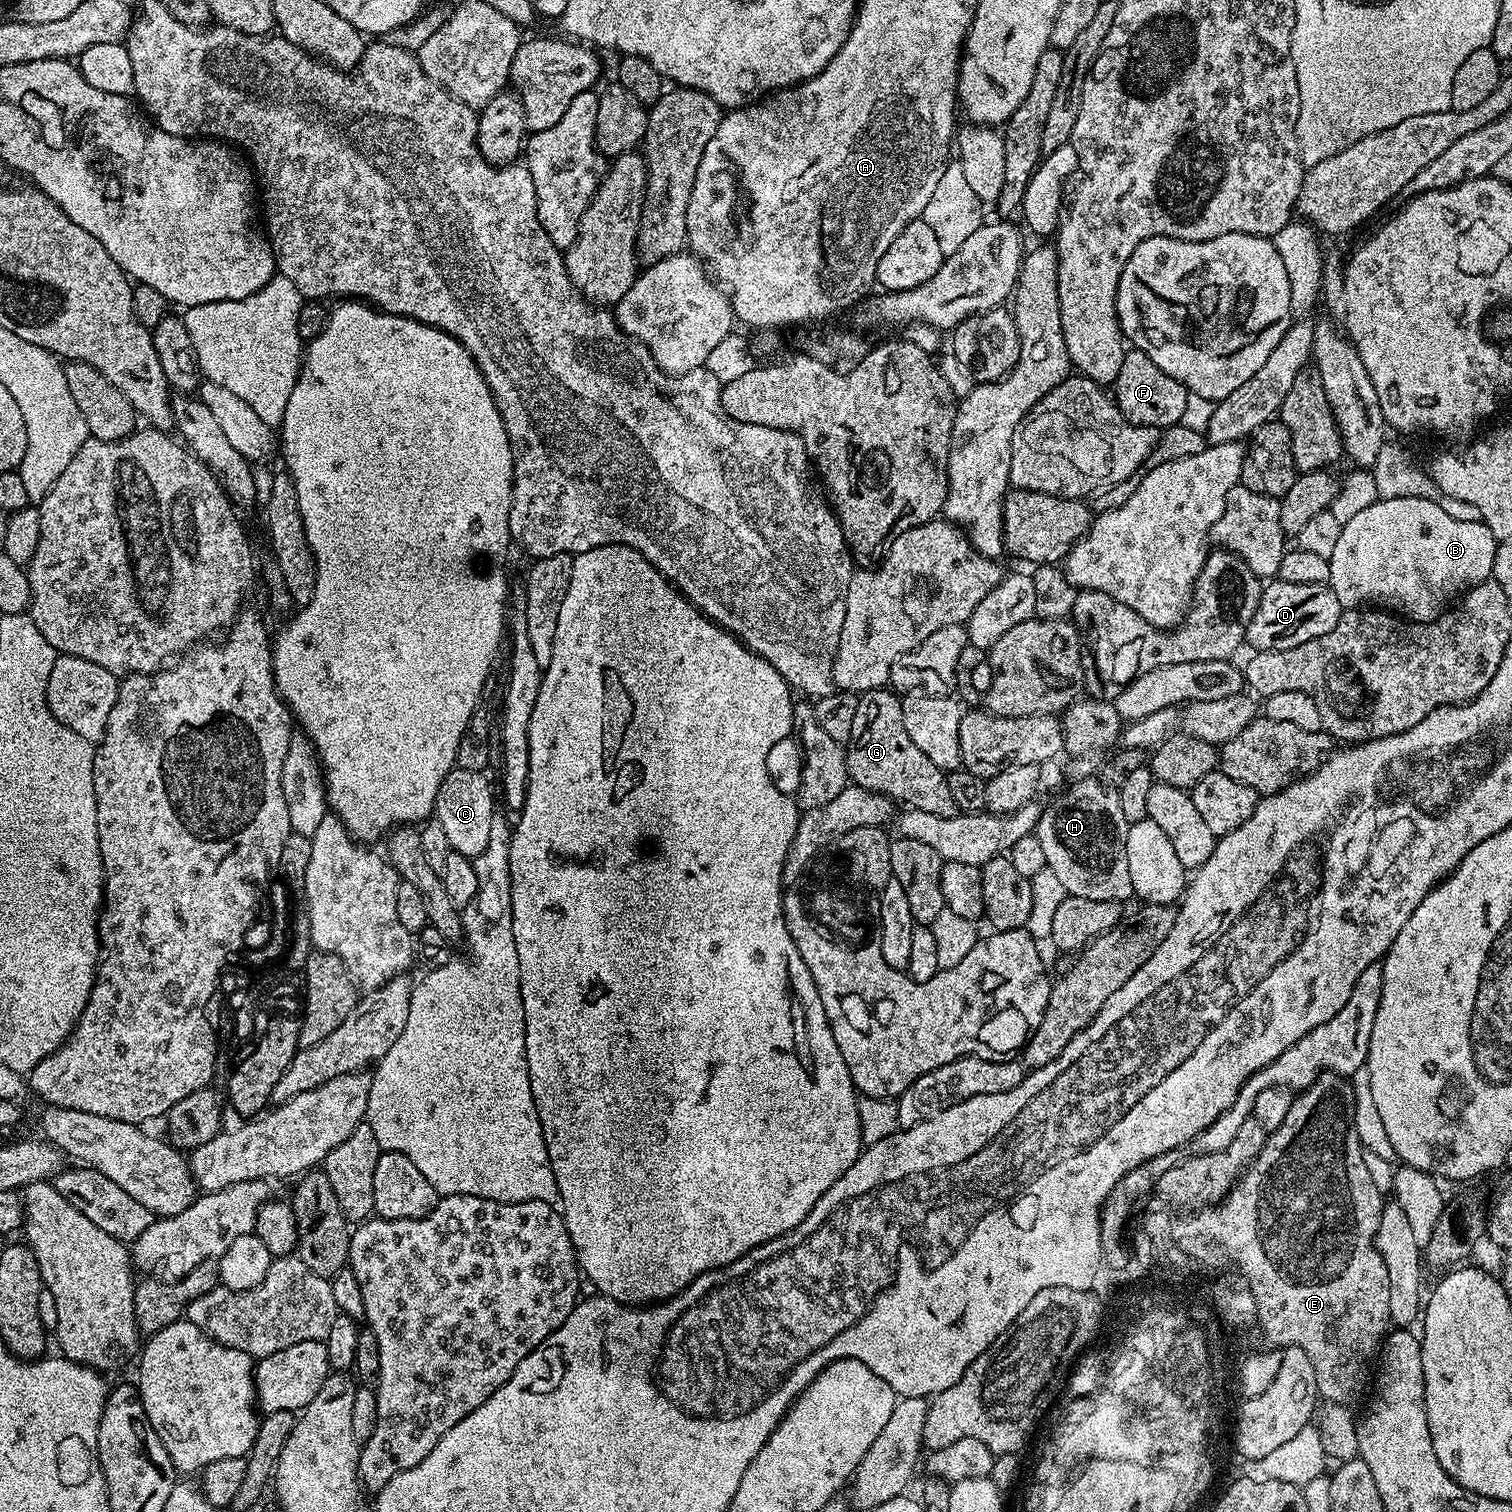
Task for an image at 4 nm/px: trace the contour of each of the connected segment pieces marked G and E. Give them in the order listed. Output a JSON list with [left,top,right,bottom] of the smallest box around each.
[[845,687,958,818],[1216,1072,1390,1405]]

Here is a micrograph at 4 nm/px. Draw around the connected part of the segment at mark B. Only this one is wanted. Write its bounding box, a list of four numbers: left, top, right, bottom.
[1328,494,1498,624]

